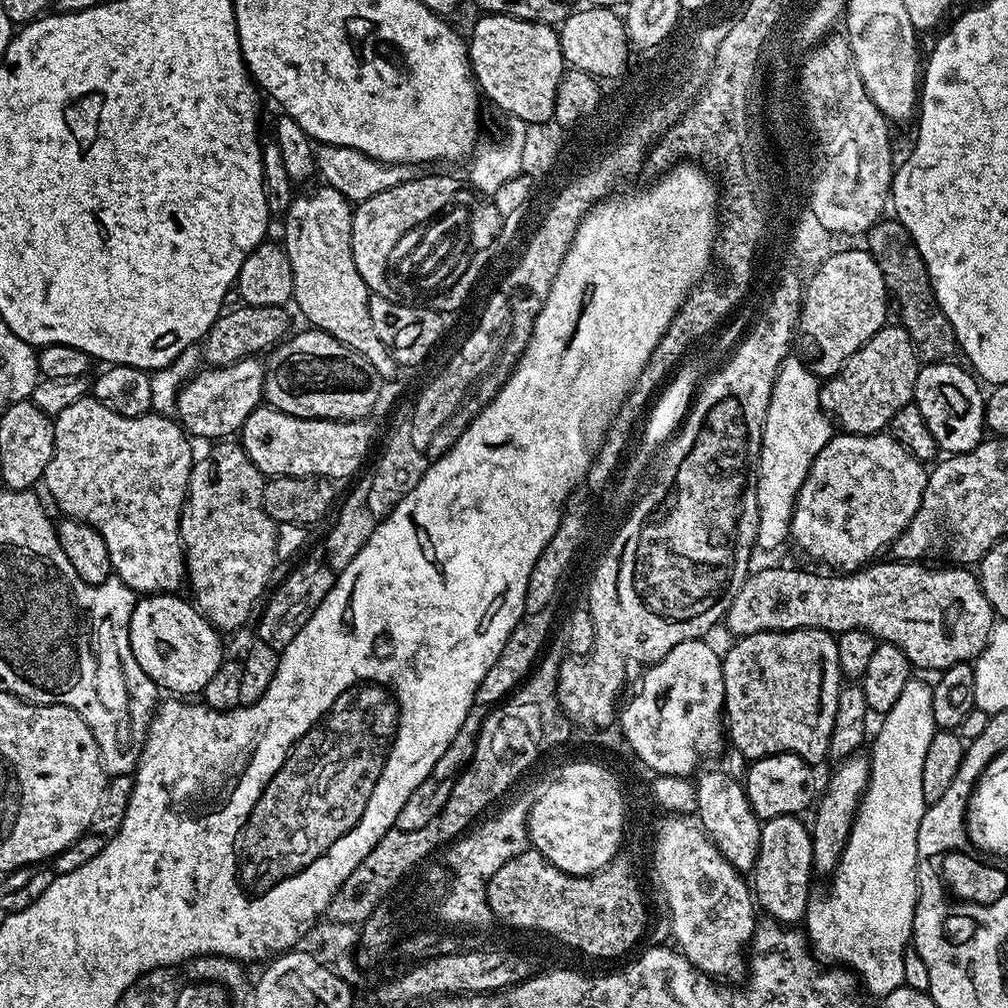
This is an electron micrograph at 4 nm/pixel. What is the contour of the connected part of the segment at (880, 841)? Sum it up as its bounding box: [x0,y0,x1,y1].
[802,678,938,998]

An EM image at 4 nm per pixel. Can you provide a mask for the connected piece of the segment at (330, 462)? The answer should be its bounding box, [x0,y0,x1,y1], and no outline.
[238,406,372,482]

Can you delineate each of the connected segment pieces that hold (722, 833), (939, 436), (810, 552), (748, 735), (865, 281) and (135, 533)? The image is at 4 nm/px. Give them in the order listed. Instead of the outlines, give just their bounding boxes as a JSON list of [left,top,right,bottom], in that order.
[[694,768,762,874],[913,361,986,455],[790,434,928,570],[722,628,842,766],[794,247,890,378],[43,395,194,594]]

